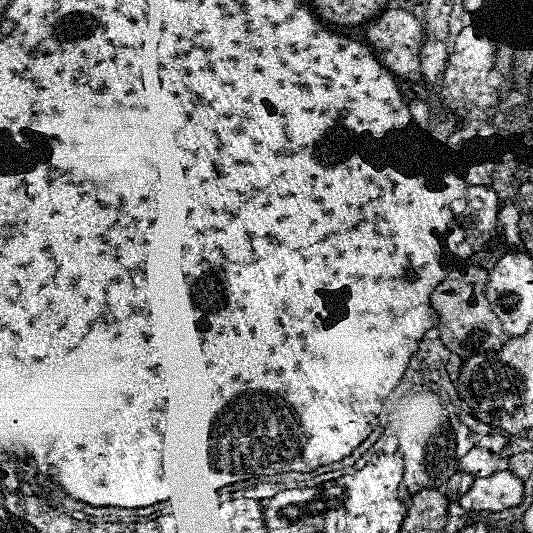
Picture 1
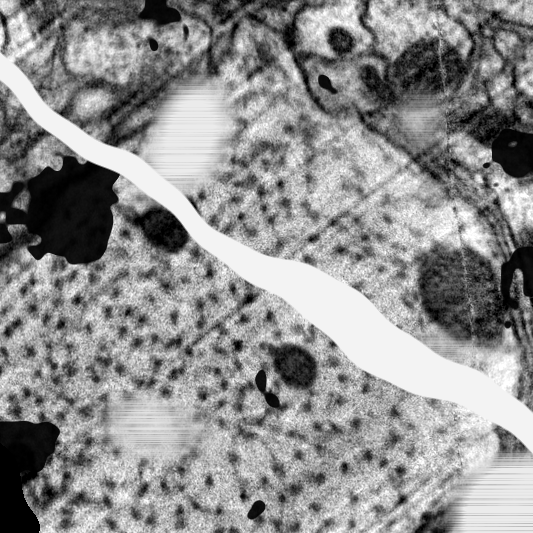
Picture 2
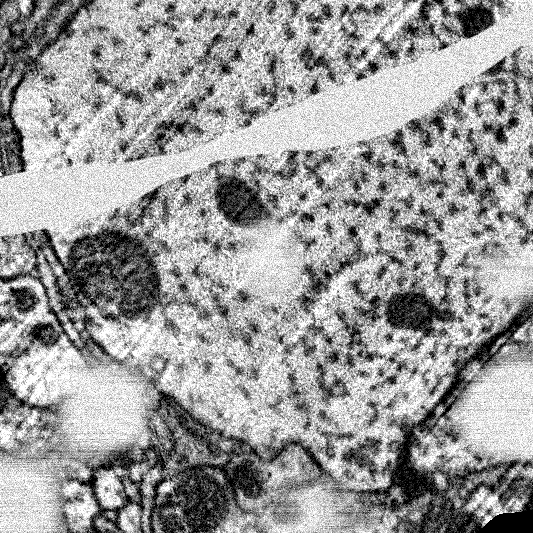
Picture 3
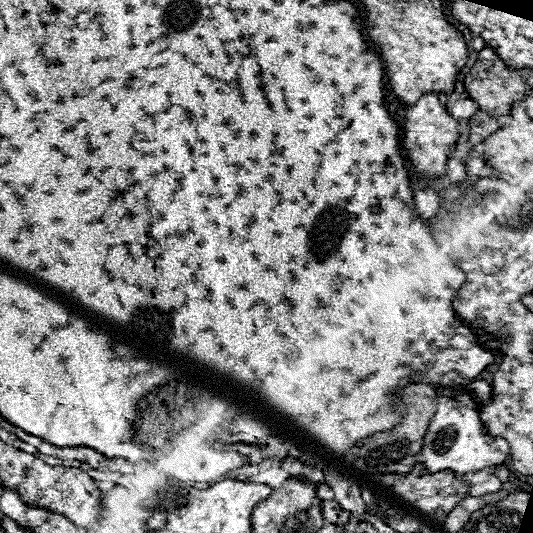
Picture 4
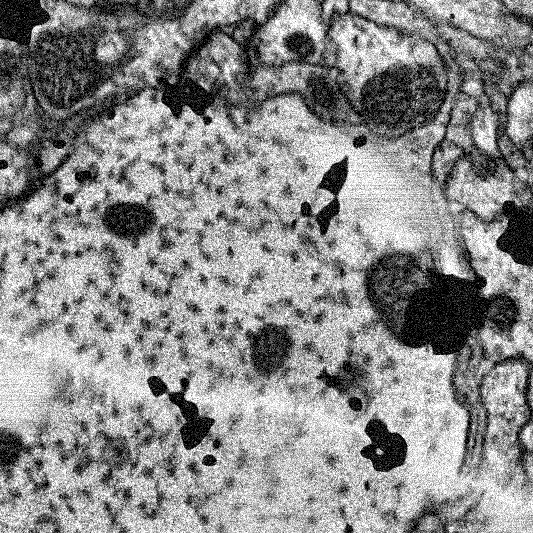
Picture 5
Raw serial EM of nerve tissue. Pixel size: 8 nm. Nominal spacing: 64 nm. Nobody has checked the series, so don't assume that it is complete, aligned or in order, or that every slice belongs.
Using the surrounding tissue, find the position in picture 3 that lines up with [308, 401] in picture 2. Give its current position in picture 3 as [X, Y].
[217, 169]

